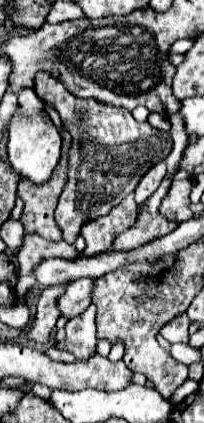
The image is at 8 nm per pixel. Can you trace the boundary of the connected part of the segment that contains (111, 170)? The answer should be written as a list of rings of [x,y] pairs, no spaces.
[[[39,71],[35,77],[35,93],[43,103],[53,105],[65,129],[71,133],[73,143],[69,149],[69,179],[59,197],[55,209],[55,221],[63,233],[63,241],[75,243],[81,227],[87,221],[107,215],[115,205],[119,205],[129,193],[135,191],[139,179],[159,161],[165,161],[173,149],[171,135],[153,129],[149,123],[137,123],[131,111],[101,103],[97,99],[79,99],[65,89],[65,85]]]

